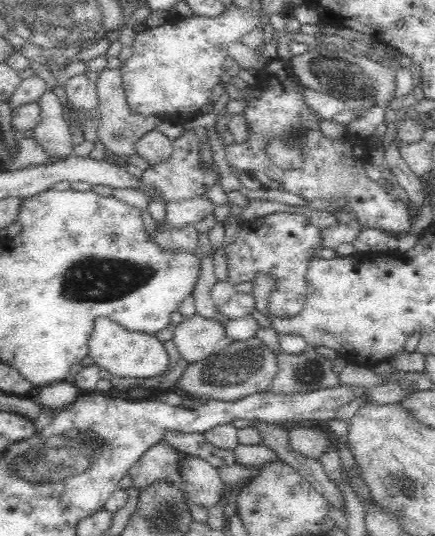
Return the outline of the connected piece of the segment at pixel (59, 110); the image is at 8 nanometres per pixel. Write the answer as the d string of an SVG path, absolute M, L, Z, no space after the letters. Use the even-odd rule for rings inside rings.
M47 89L35 99L39 102L41 121L34 127L33 138L39 142L47 155L65 158L73 151L71 132L63 119L63 106L55 93Z

